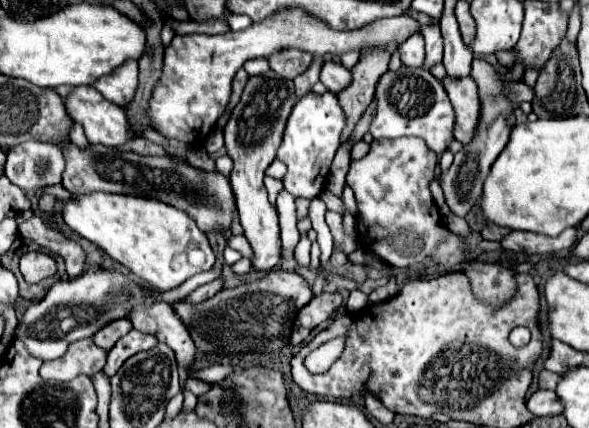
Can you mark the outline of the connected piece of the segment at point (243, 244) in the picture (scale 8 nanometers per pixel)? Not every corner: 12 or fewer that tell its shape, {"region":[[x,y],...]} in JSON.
{"region":[[232,235],[228,245],[242,257],[252,259],[250,243],[244,235]]}

